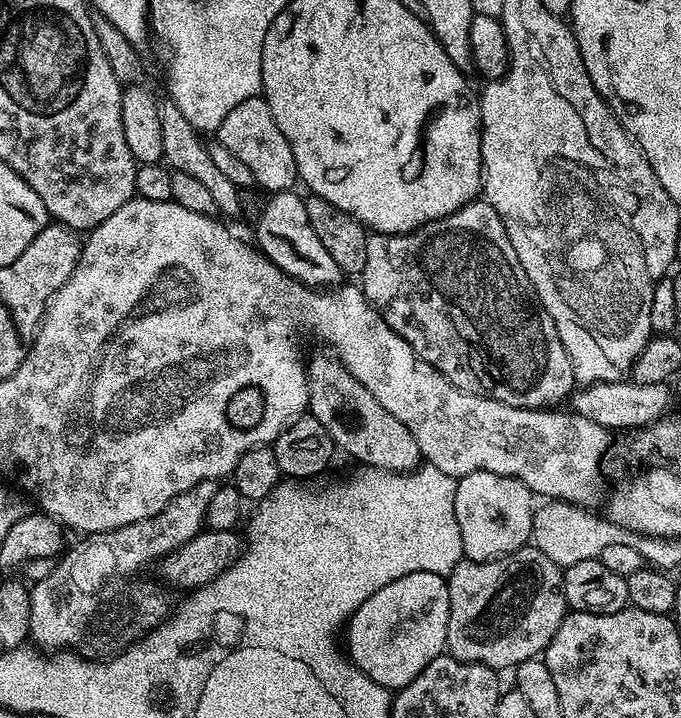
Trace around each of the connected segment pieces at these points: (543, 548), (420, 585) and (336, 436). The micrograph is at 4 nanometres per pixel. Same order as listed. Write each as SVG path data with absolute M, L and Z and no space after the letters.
M564 500L547 501L544 506L540 505L533 511L532 530L534 533L533 545L540 552L550 558L552 562L561 568L574 565L575 562L599 559L602 550L608 546L615 546L624 542L624 536L632 536L634 550L640 548L636 540L647 540L648 535L640 532L630 531L626 527L620 527L605 517L598 517L588 511L585 507L576 504L566 503Z
M429 572L406 574L390 586L382 586L378 594L370 594L362 606L348 619L346 655L378 686L389 690L404 688L434 658L438 658L448 643L450 594L445 577Z
M324 352L306 364L307 411L326 426L326 434L330 434L337 449L370 468L384 468L388 472L411 472L419 468L422 457L418 442L414 442L414 434L410 434L410 430L406 430L406 426L402 426L402 422L398 422L398 418L394 418L394 414L390 414L390 410L386 410L386 406L382 406L382 402L354 378L354 374L350 374L350 370L346 370L341 360Z

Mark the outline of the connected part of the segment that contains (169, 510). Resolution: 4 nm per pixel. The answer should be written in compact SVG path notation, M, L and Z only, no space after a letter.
M204 480L198 486L178 494L158 514L142 518L142 522L130 522L130 526L118 526L118 530L89 532L76 545L69 547L56 560L56 568L47 578L35 581L30 588L30 630L31 643L48 650L67 650L86 660L103 662L125 652L131 644L163 624L170 615L170 604L164 596L151 596L148 592L136 592L136 584L131 576L139 574L143 568L155 565L178 546L190 542L205 527L208 507L214 498L217 481Z

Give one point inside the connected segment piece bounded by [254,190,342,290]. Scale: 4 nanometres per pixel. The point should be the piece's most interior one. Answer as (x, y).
(283, 233)

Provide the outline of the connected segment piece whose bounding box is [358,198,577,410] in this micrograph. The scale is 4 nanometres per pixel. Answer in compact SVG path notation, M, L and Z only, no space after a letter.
M483 198L472 200L469 204L463 204L458 210L454 210L449 216L443 216L432 220L412 232L403 232L397 236L382 234L381 232L369 235L366 242L366 266L358 277L358 286L364 291L364 297L380 311L382 318L398 333L404 336L406 342L418 354L422 360L430 362L444 375L454 386L458 386L467 392L476 392L480 396L486 396L489 400L497 400L506 406L515 408L543 408L551 409L571 397L577 387L576 375L572 369L570 358L566 354L566 346L562 346L562 338L558 338L558 330L554 326L554 318L546 314L546 310L540 304L536 291L532 288L530 278L526 278L526 270L522 270L522 262L518 262L518 254L514 254L514 246L510 246L510 238L506 234L506 226L498 218L498 210Z

